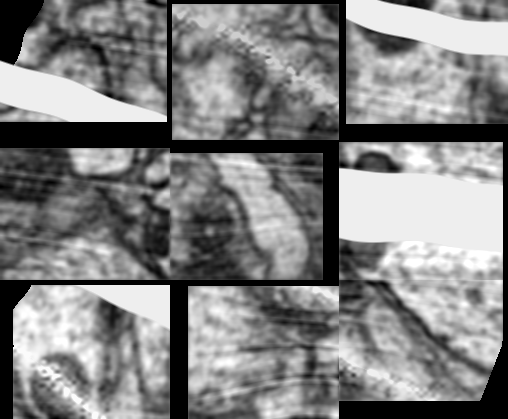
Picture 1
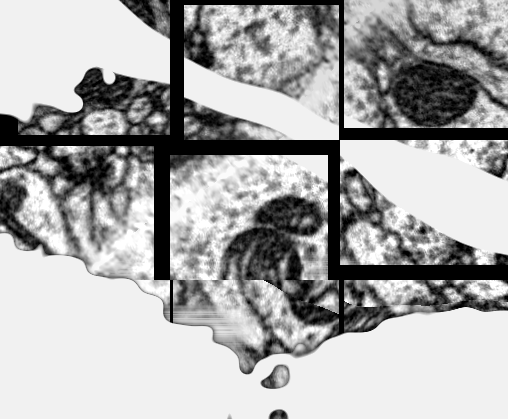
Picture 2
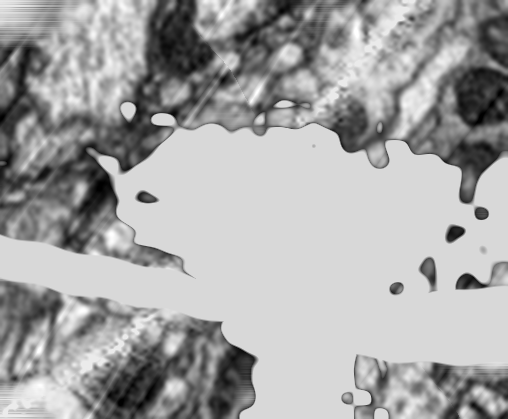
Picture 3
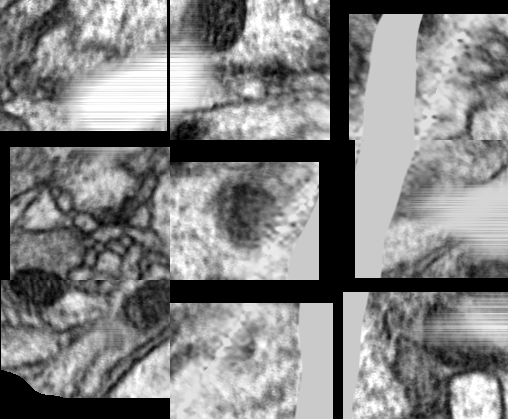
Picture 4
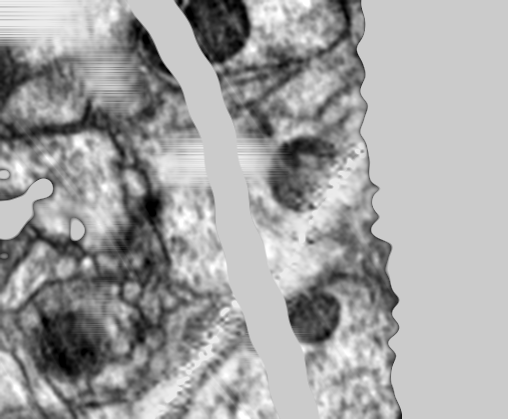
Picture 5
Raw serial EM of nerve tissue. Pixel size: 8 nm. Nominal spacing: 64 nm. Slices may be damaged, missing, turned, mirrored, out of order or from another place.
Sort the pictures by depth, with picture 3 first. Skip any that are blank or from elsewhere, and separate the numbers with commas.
3, 4, 1, 5, 2

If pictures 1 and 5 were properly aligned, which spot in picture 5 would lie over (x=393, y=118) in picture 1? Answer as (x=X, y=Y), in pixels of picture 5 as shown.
(x=186, y=213)

